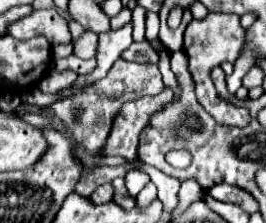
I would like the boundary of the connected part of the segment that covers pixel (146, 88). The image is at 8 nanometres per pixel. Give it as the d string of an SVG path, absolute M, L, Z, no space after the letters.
M117 59L113 63L113 67L109 69L105 79L101 79L99 83L87 87L85 91L73 93L71 97L65 97L65 99L53 103L51 109L63 121L65 129L69 131L69 135L77 143L81 143L81 147L89 155L101 157L103 155L103 147L105 147L105 143L109 139L109 133L111 133L111 127L113 127L113 119L121 111L121 107L127 101L141 99L143 95L157 95L163 87L165 85L161 81L161 73L159 73L157 65L143 65L143 63Z

